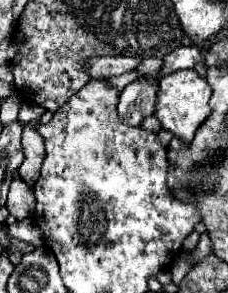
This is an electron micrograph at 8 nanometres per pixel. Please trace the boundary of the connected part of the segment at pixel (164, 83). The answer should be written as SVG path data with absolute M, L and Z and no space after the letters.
M177 70L171 76L163 76L159 80L159 92L155 102L155 118L161 122L161 128L171 132L175 138L183 140L185 144L193 140L197 126L209 116L209 98L211 86L195 72L195 70Z

